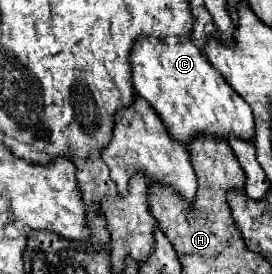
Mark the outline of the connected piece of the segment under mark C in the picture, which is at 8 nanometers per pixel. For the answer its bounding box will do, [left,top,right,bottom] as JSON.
[129,37,253,143]

